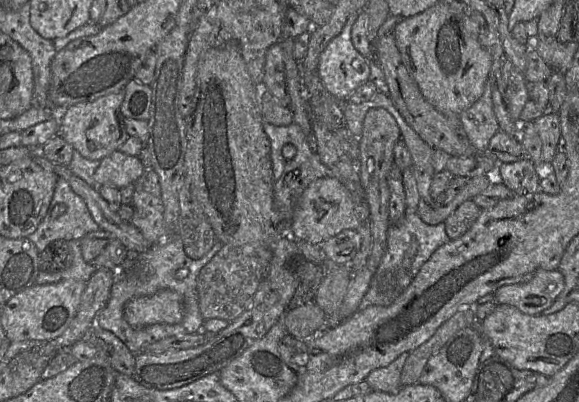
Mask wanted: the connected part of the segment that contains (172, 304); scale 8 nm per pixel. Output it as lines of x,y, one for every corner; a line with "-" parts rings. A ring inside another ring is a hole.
170,289
158,291
151,296
133,298
124,308
124,318
133,328
180,324
183,316
183,297

